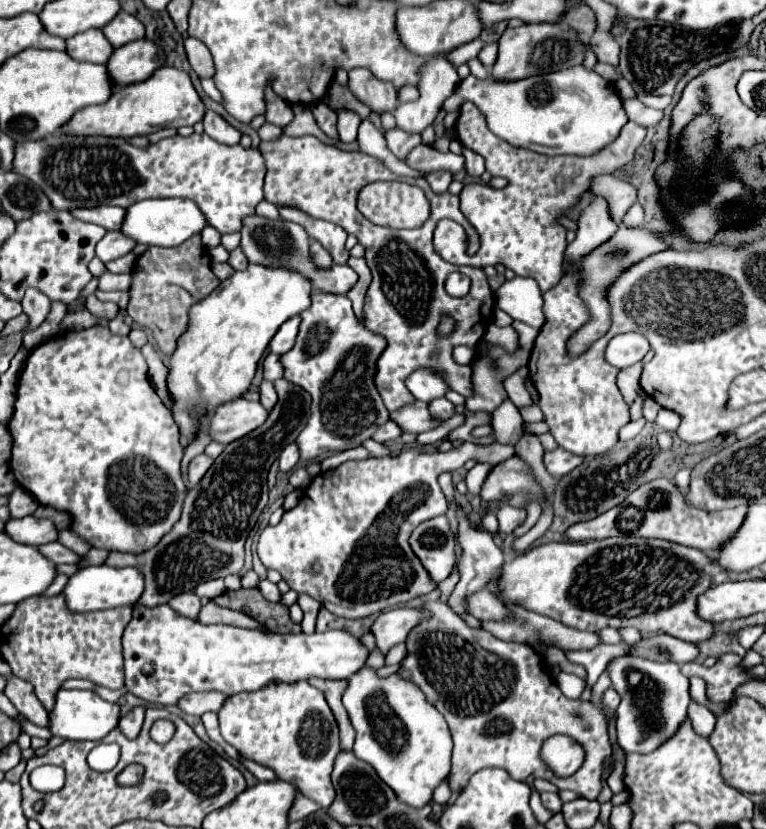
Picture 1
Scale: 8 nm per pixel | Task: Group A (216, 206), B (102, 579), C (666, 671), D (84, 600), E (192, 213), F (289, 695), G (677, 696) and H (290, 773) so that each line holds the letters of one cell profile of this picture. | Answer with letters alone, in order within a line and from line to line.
A
B D
C G
E
F H

